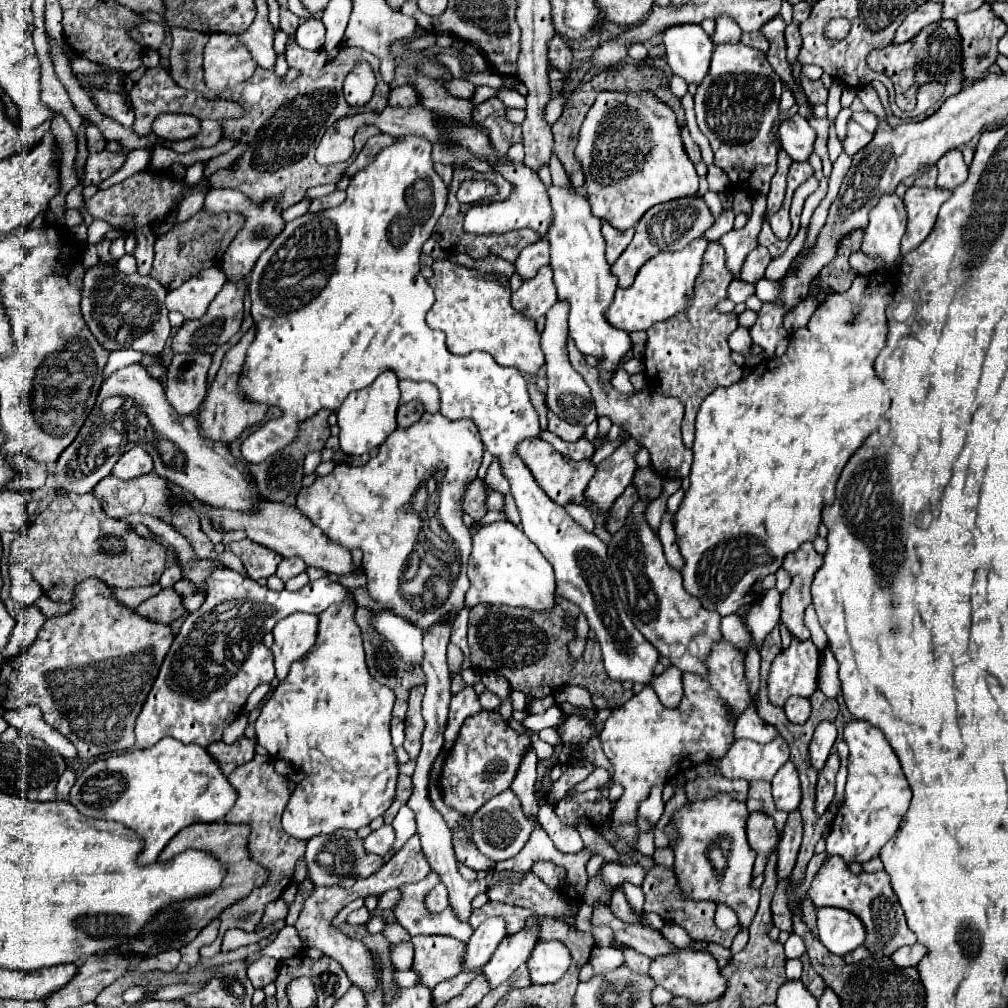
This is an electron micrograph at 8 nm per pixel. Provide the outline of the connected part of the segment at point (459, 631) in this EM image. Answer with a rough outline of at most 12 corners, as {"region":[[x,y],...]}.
{"region":[[463,607],[453,624],[450,641],[464,654],[461,670],[471,667],[467,641],[470,608]]}

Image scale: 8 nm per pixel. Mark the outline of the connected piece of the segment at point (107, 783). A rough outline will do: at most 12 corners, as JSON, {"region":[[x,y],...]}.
{"region":[[159,740],[93,762],[67,802],[121,822],[153,864],[237,800],[205,748]]}

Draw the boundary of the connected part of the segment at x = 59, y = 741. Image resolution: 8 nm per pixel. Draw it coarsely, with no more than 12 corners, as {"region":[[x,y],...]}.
{"region":[[37,706],[5,710],[3,718],[19,736],[43,740],[63,758],[77,750],[61,732],[45,724]]}

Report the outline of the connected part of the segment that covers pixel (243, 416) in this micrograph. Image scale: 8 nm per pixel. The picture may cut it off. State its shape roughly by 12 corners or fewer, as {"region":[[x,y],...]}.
{"region":[[251,328],[225,354],[195,420],[199,434],[229,446],[257,424],[265,404],[239,396]]}

